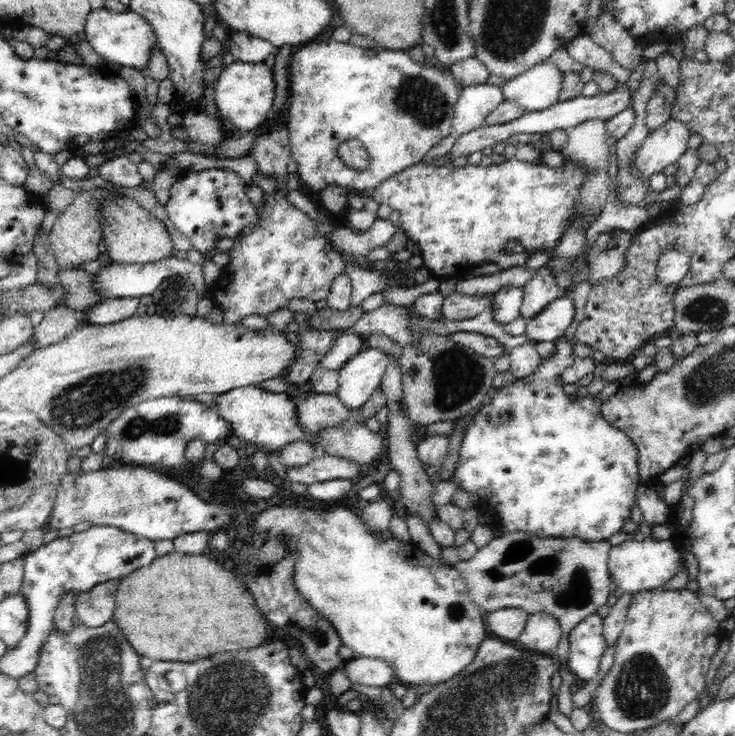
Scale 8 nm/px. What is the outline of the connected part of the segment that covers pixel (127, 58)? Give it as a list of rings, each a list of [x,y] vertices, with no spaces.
[[[104,7],[92,9],[85,25],[86,41],[94,51],[110,64],[128,66],[140,70],[150,65],[157,39],[152,26],[134,11],[110,12]]]

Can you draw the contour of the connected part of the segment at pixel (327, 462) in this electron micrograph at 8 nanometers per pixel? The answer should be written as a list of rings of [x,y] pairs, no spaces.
[[[326,453],[319,454],[306,466],[286,467],[286,475],[292,482],[312,484],[326,482],[326,480],[352,480],[362,472],[362,465],[344,457],[332,456]]]

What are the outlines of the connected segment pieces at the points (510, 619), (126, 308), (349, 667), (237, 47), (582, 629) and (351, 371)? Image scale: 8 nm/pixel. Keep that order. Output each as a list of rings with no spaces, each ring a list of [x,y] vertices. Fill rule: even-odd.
[[[506,608],[486,613],[485,623],[494,638],[514,641],[522,634],[529,616],[522,608]]]
[[[138,298],[110,299],[104,303],[92,307],[92,310],[83,316],[87,317],[87,322],[94,326],[104,326],[104,324],[114,324],[122,319],[131,317],[139,307]]]
[[[354,657],[346,661],[344,669],[350,684],[392,687],[395,683],[394,667],[382,659]]]
[[[236,32],[230,38],[229,52],[236,61],[264,63],[274,50],[276,50],[276,47],[267,42],[267,40],[248,35],[244,32]]]
[[[598,613],[591,614],[570,632],[570,654],[565,666],[580,684],[587,682],[596,676],[607,647],[603,618]]]
[[[366,346],[339,370],[335,395],[346,408],[359,410],[368,402],[372,392],[380,386],[389,358],[383,351]]]

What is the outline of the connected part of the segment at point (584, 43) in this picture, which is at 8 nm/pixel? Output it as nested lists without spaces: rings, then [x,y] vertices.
[[[587,33],[571,39],[565,50],[576,63],[588,66],[596,72],[609,73],[620,84],[629,80],[631,71],[616,63],[610,52],[596,44]]]

